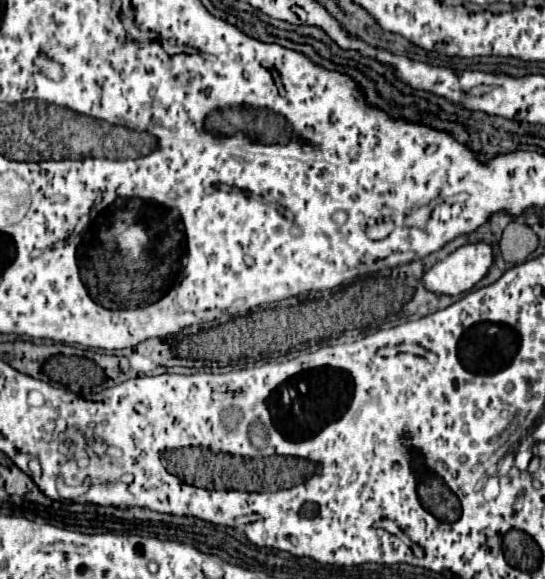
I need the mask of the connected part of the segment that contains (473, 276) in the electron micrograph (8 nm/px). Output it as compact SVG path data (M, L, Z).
M471 243L453 251L423 275L423 285L437 294L461 295L473 289L493 267L489 243Z

